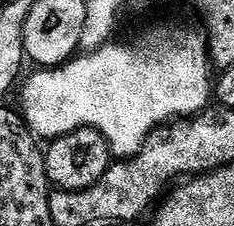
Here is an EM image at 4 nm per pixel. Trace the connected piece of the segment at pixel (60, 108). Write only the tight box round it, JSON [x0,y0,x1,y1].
[19,26,215,160]

